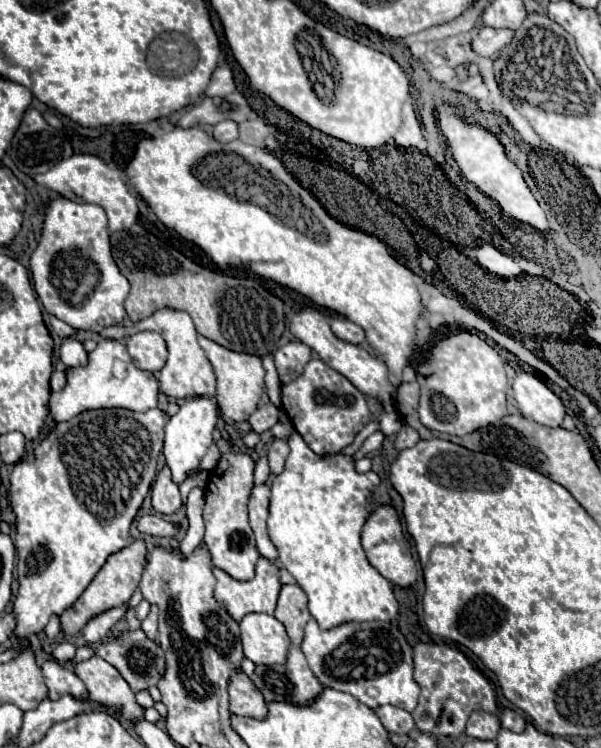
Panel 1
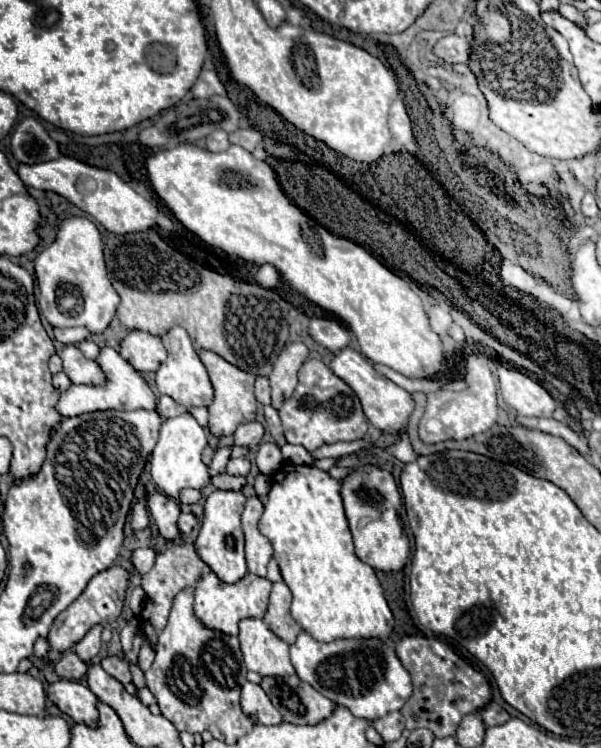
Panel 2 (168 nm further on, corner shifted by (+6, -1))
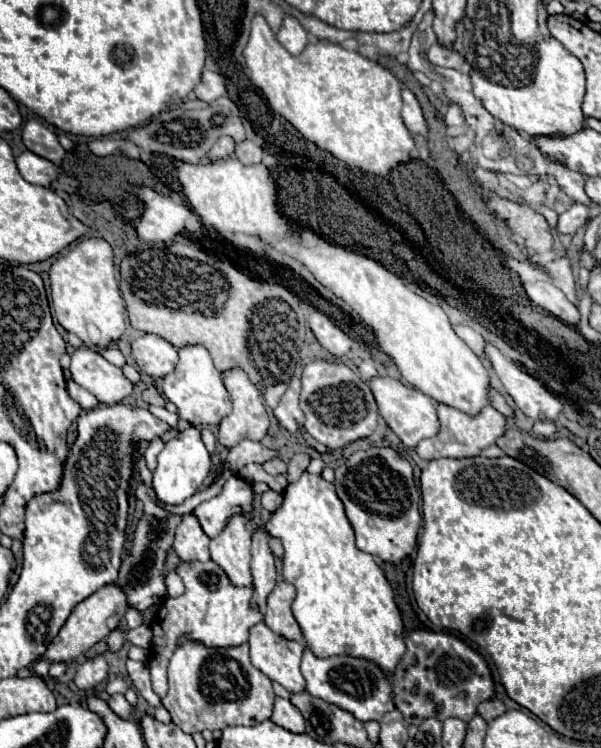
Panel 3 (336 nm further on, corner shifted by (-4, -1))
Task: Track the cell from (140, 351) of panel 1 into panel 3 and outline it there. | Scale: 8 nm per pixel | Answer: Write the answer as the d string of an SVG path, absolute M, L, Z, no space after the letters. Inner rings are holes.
M144 333L132 341L132 357L138 363L140 373L150 377L166 377L178 361L176 347L152 333Z

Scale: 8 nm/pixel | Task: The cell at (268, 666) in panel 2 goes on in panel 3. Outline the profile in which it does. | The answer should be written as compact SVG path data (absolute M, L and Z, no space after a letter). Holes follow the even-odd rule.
M258 623L250 629L250 659L268 679L278 681L290 693L304 689L304 677L300 673L300 659L304 647L298 641L288 641L276 635L266 623Z

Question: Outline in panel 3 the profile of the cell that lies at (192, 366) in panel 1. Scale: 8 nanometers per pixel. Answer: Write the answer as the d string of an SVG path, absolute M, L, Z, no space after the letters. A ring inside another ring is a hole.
M186 345L178 349L180 361L172 373L164 377L162 391L178 407L178 413L184 421L192 425L218 425L224 415L232 411L232 403L226 387L222 385L220 371L214 367L204 345Z

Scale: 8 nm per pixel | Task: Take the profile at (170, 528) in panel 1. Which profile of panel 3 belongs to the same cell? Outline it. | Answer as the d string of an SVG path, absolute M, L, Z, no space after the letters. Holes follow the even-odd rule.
M232 475L226 485L222 487L222 493L210 501L204 501L196 507L194 515L198 517L204 533L212 539L220 533L224 527L224 521L232 513L246 513L252 509L252 489L250 483L244 481L238 475Z

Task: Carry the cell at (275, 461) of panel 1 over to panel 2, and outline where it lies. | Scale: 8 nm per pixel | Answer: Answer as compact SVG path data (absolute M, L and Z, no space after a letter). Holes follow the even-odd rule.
M262 443L256 453L256 465L260 473L274 475L282 467L282 453L276 443Z

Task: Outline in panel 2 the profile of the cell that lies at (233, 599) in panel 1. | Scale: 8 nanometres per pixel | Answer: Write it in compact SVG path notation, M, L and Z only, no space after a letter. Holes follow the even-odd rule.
M184 543L184 545L170 545L164 553L156 553L154 567L142 577L142 587L148 595L148 601L140 613L140 629L148 645L156 649L158 633L162 633L162 629L166 627L172 601L182 589L186 587L194 589L194 615L202 621L202 625L206 625L206 629L214 629L226 635L238 635L240 619L246 619L246 617L262 619L264 617L272 583L268 579L248 573L238 583L228 585L220 581L216 573L198 557L192 543Z

